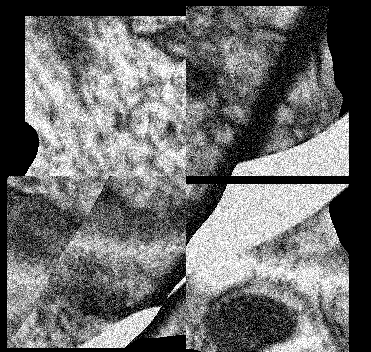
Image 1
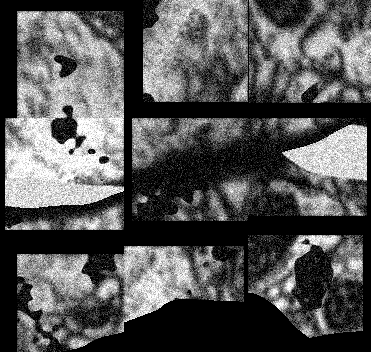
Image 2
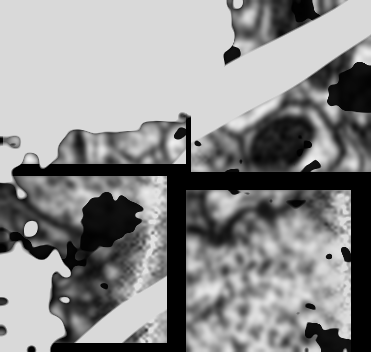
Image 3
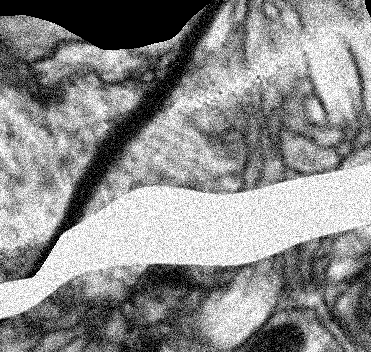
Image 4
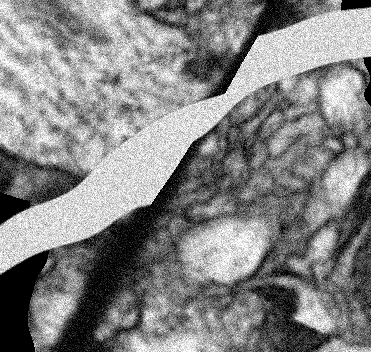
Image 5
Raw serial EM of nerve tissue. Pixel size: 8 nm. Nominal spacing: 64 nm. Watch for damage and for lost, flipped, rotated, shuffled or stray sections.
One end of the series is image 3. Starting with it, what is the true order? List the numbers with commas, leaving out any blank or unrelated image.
3, 4, 1, 5, 2

